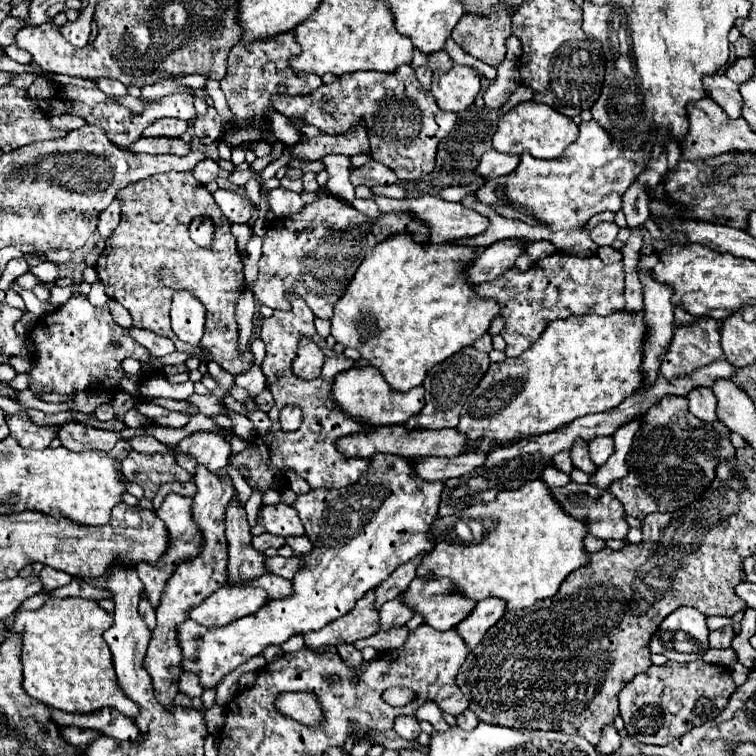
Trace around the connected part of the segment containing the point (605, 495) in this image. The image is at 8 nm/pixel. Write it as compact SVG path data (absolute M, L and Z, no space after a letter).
M570 481L566 487L550 487L550 491L568 515L586 523L590 535L598 539L626 539L628 523L624 521L624 507L610 491L600 491L592 485L578 485L574 481Z

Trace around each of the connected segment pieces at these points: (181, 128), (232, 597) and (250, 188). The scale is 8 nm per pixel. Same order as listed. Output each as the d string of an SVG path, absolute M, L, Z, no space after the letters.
M156 119L144 129L144 137L180 137L188 129L188 123L182 119Z
M224 585L218 591L214 591L208 599L204 599L204 603L192 607L192 611L188 611L188 619L204 627L222 627L240 617L252 615L266 601L268 595L262 589L236 589Z
M248 181L244 185L244 191L246 191L246 197L254 203L254 209L260 211L260 185L258 185L258 181Z

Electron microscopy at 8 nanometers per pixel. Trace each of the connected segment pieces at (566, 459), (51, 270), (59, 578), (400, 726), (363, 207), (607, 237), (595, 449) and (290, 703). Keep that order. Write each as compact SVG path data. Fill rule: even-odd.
M560 451L560 453L556 453L556 455L552 457L552 465L554 465L556 469L560 469L560 471L568 473L568 475L570 475L570 471L574 469L574 467L572 467L572 461L570 461L570 453L568 453L568 451Z
M42 261L38 267L32 267L30 273L34 273L44 283L54 283L54 279L58 277L58 265L54 265L50 261Z
M44 567L38 577L44 583L44 591L52 591L52 589L62 587L62 585L68 585L72 581L72 575L64 573L64 571L56 571L54 567Z
M400 715L400 717L396 717L396 721L394 721L394 731L396 731L400 737L412 741L412 739L416 739L416 737L420 735L418 719L416 719L416 717L410 717L410 715Z
M354 199L354 201L352 201L352 207L358 209L360 213L364 213L366 217L372 217L370 221L374 221L374 219L378 219L378 217L382 215L380 209L376 207L376 203L374 203L372 199Z
M602 221L590 231L592 241L598 243L598 245L612 245L616 235L618 233L616 233L616 223L614 221Z
M596 437L594 441L590 441L590 457L594 465L606 463L610 453L612 453L612 437Z
M282 693L276 701L276 707L282 715L288 715L310 727L316 727L316 723L322 721L320 705L312 693Z

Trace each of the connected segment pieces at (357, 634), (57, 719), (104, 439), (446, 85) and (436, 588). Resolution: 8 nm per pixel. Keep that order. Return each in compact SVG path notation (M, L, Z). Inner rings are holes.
M368 591L368 595L364 595L348 615L336 619L336 623L328 623L328 627L322 627L320 631L304 635L304 649L314 651L324 645L356 643L358 639L374 635L378 625L378 611L372 603L374 593Z
M48 707L48 709L52 715L52 721L60 727L64 727L64 725L76 725L76 727L84 727L84 729L92 727L92 729L100 731L102 735L108 735L108 737L114 737L120 741L134 741L138 737L138 727L134 725L134 721L112 707L102 707L100 711L94 711L92 715L72 715L72 713L56 711L52 707Z
M68 421L60 425L60 431L56 437L60 443L70 449L70 451L110 451L118 439L130 439L136 435L142 435L142 429L130 429L124 427L122 431L104 431L104 429L94 429L92 425L86 423L76 423Z
M454 65L452 71L448 73L436 73L432 77L432 87L430 87L430 95L436 99L438 107L442 111L464 111L466 107L470 107L474 103L474 97L480 93L480 77L472 67L464 67L464 65Z
M420 577L414 579L406 587L406 591L400 593L400 601L416 615L422 615L424 623L438 631L448 631L456 627L464 619L464 615L470 615L476 605L474 601L464 599L458 591L454 591L448 579L434 583ZM428 583L432 583L432 589Z

